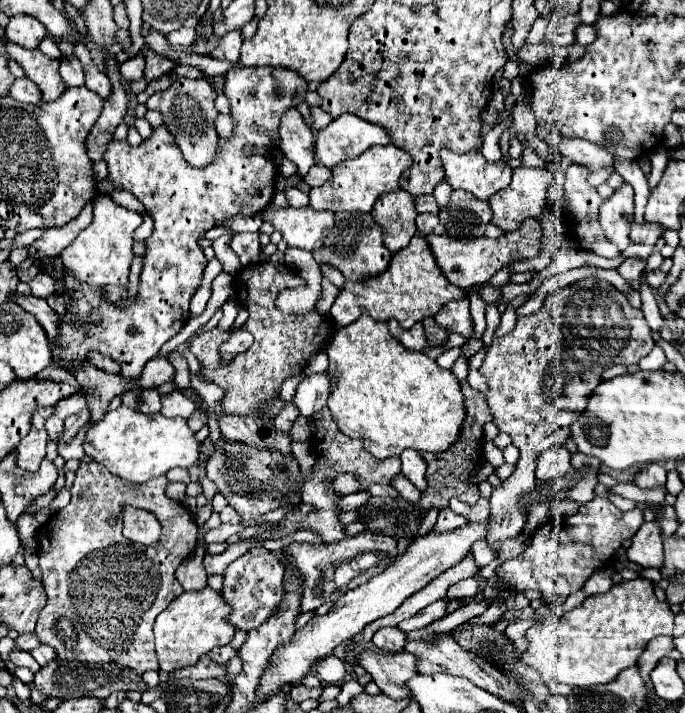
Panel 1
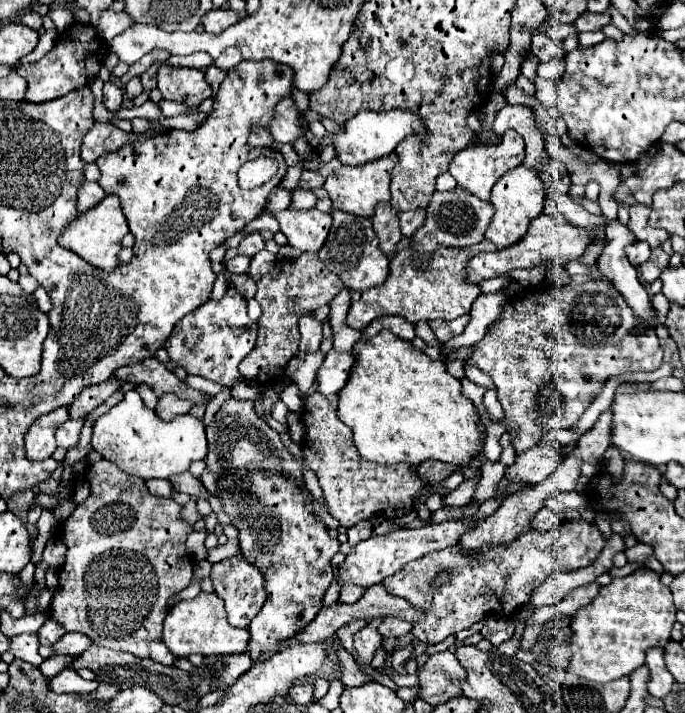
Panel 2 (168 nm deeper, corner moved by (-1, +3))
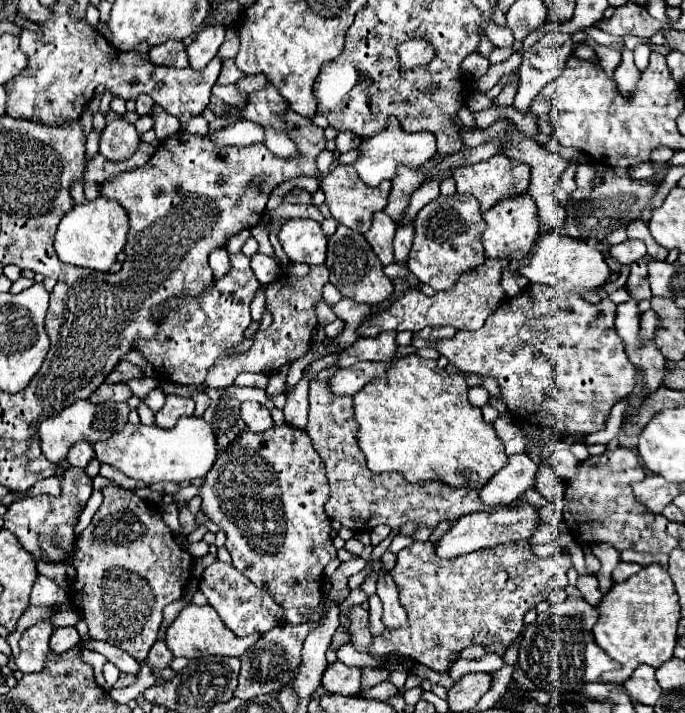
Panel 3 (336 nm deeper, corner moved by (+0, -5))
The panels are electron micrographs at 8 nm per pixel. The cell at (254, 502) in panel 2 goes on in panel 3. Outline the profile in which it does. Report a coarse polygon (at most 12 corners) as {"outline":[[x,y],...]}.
{"outline":[[245,429],[199,487],[233,567],[307,623],[337,557],[305,429]]}

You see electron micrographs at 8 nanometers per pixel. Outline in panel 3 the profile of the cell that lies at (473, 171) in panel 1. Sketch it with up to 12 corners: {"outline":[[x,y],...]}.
{"outline":[[505,155],[453,171],[483,213],[529,189],[529,167]]}

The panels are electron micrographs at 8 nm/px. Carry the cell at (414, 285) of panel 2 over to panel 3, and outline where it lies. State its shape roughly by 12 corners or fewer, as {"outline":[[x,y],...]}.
{"outline":[[487,259],[453,289],[405,291],[361,337],[423,327],[481,329],[505,299],[507,259]]}

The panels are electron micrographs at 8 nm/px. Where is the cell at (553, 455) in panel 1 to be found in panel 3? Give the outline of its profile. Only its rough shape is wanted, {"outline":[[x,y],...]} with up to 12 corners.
{"outline":[[523,453],[479,491],[489,505],[509,505],[535,487],[537,465]]}

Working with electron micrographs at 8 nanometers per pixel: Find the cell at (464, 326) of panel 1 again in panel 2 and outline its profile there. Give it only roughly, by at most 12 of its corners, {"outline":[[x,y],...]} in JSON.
{"outline":[[470,315],[454,321],[430,321],[438,341],[446,343],[460,335]]}

